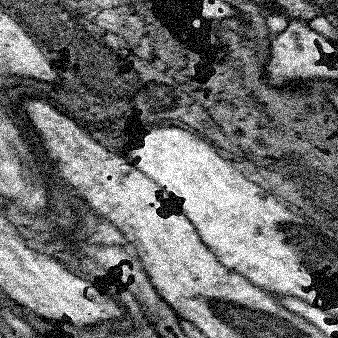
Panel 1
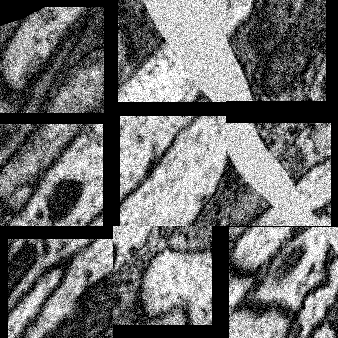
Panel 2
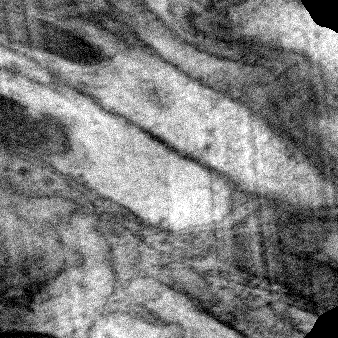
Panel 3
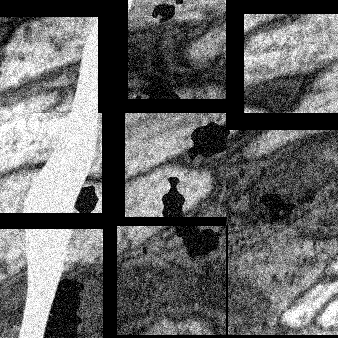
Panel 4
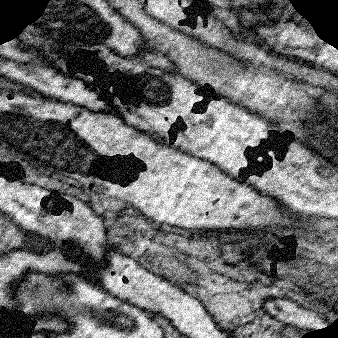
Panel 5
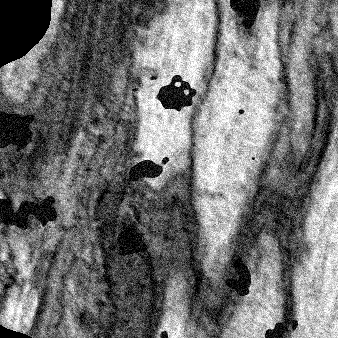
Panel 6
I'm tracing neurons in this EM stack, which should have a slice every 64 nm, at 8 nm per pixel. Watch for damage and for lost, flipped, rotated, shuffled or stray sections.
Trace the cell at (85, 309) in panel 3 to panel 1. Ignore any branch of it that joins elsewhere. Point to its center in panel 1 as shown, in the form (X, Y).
(298, 49)

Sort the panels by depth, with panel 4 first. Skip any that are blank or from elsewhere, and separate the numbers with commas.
4, 6, 1, 3, 2, 5

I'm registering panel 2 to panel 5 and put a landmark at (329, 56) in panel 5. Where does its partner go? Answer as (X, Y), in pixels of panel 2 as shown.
(63, 12)

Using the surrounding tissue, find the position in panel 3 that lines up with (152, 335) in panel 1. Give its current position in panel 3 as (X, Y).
(150, 8)

